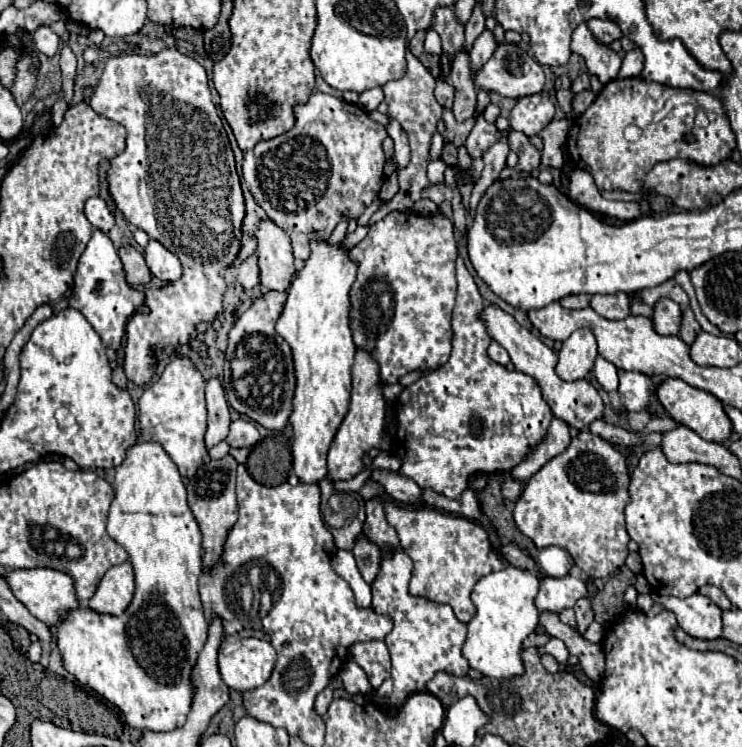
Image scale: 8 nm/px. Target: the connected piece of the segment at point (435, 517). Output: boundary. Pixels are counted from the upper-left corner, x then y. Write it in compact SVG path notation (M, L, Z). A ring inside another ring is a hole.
M386 500L384 512L388 524L398 532L400 550L404 550L414 562L410 594L428 598L432 602L448 604L452 606L460 622L470 622L470 618L474 616L474 604L470 602L470 592L474 584L484 574L506 566L492 550L484 528L464 516L446 514L430 506L412 508Z

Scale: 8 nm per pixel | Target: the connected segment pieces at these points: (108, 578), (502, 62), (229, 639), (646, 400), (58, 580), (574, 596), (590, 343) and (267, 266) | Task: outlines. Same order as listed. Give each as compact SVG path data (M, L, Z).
M126 560L122 564L112 566L104 574L104 578L102 578L96 594L90 598L88 606L96 612L118 616L130 604L132 594L134 594L134 568L132 568L130 560Z
M516 44L498 46L494 56L476 74L476 84L480 88L490 90L490 92L498 92L500 96L506 96L506 98L522 98L522 96L538 94L544 90L544 82L546 82L546 78L544 78L542 66L530 54L526 54L524 48L520 48Z
M224 636L218 666L228 688L246 692L262 686L274 668L276 650L270 642L258 638Z
M620 370L620 386L618 394L628 412L654 410L656 416L664 416L664 408L656 402L656 384L650 382L650 376L640 372L624 372Z
M22 568L22 570L12 570L6 576L6 582L12 590L12 594L28 608L28 612L32 616L36 616L38 620L46 622L48 626L54 626L58 622L58 616L62 616L62 612L68 612L70 608L76 608L80 602L74 596L74 582L70 576L66 576L64 572L52 570L52 568Z
M544 576L540 582L540 590L534 598L534 604L538 612L554 612L560 614L566 608L572 608L572 604L580 598L588 596L586 584L580 578L564 576L564 578L548 578Z
M580 328L568 340L562 342L556 372L562 380L584 378L592 370L596 356L598 356L598 344L592 330Z
M262 220L258 224L258 264L260 264L260 280L266 290L288 294L294 268L294 254L290 240L282 228L278 228L270 220Z

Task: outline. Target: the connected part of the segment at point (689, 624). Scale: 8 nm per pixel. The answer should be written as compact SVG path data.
M654 594L654 600L676 614L678 624L686 634L702 640L722 638L722 610L710 598L702 594L694 594L688 598Z

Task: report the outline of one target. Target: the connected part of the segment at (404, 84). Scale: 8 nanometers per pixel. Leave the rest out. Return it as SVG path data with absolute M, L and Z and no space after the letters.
M406 50L406 62L408 62L408 68L406 68L406 74L398 80L392 80L392 82L386 82L382 86L384 90L384 100L388 102L388 114L400 122L402 130L408 134L408 140L410 140L410 162L408 166L400 172L400 192L406 192L406 188L410 190L424 190L430 180L428 180L428 174L426 174L426 158L428 158L428 146L430 146L430 138L432 134L436 132L436 122L440 120L440 114L442 114L442 106L434 100L434 76L424 68L424 64L410 52Z

